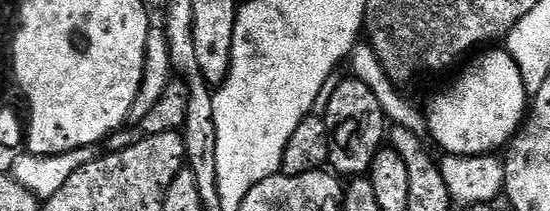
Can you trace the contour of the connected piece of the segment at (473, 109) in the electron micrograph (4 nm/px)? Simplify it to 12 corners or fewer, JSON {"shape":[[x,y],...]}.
{"shape":[[508,50],[481,56],[427,108],[459,156],[504,149],[531,93]]}

